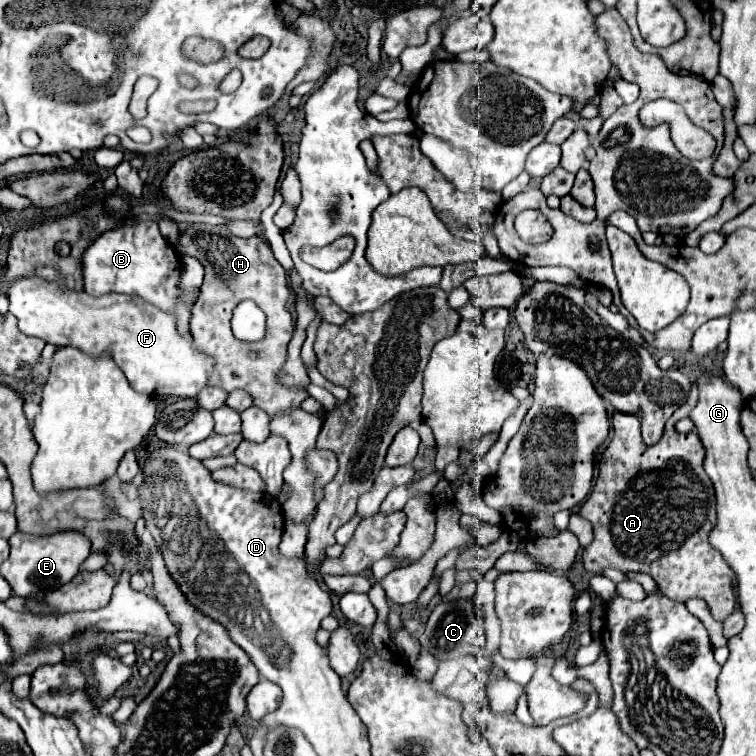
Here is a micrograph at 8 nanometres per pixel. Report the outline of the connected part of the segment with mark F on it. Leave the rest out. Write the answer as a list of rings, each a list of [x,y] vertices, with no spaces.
[[[24,277],[10,285],[8,299],[10,313],[18,317],[18,329],[24,335],[40,337],[54,347],[76,347],[92,355],[92,359],[110,355],[138,393],[196,397],[214,367],[210,357],[202,357],[192,347],[190,337],[178,335],[174,315],[156,311],[156,307],[134,295],[90,297],[84,291],[72,293],[60,285]]]

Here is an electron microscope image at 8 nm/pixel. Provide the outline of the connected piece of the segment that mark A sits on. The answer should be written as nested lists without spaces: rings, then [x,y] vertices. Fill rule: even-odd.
[[[614,413],[612,417],[612,427],[614,427],[614,435],[612,435],[612,441],[608,443],[608,447],[602,451],[600,459],[598,459],[598,479],[596,479],[596,485],[594,485],[594,491],[590,493],[590,497],[586,499],[586,503],[580,507],[578,515],[588,519],[592,523],[592,529],[594,529],[594,541],[584,549],[584,555],[582,555],[582,561],[584,561],[584,569],[592,575],[602,575],[604,569],[608,567],[614,567],[614,569],[620,569],[620,571],[632,571],[632,573],[648,573],[660,587],[660,591],[668,597],[668,599],[674,599],[674,601],[686,601],[690,597],[700,597],[706,601],[712,617],[716,621],[724,621],[734,609],[736,609],[736,595],[734,595],[734,571],[728,567],[728,563],[724,563],[722,555],[710,547],[708,543],[708,535],[712,531],[712,527],[716,525],[716,495],[714,495],[714,487],[712,487],[712,481],[710,477],[704,473],[704,445],[700,441],[700,437],[696,433],[678,433],[674,429],[674,423],[666,423],[664,427],[664,435],[662,439],[656,443],[656,445],[646,445],[642,441],[642,435],[640,435],[640,421],[634,417],[634,415],[626,415],[626,413]]]

